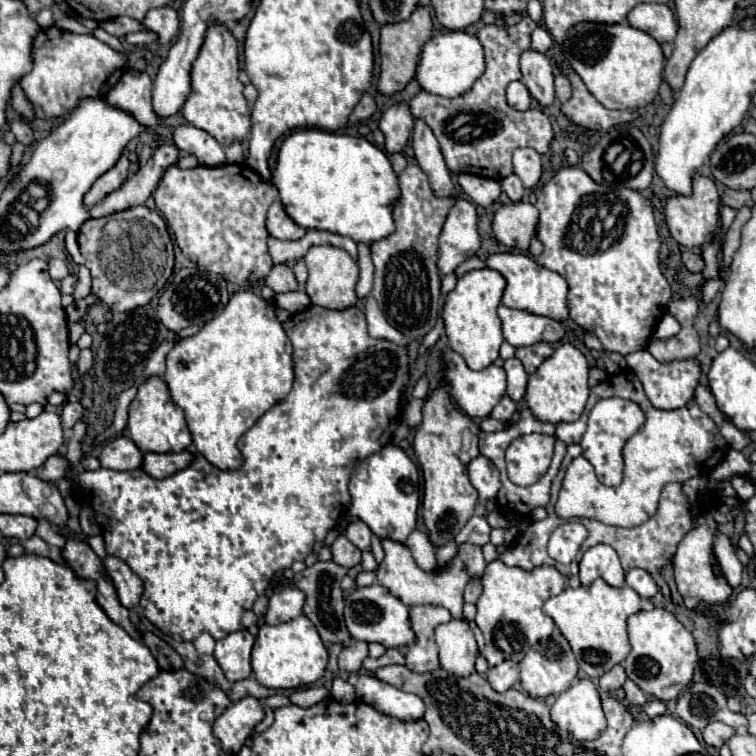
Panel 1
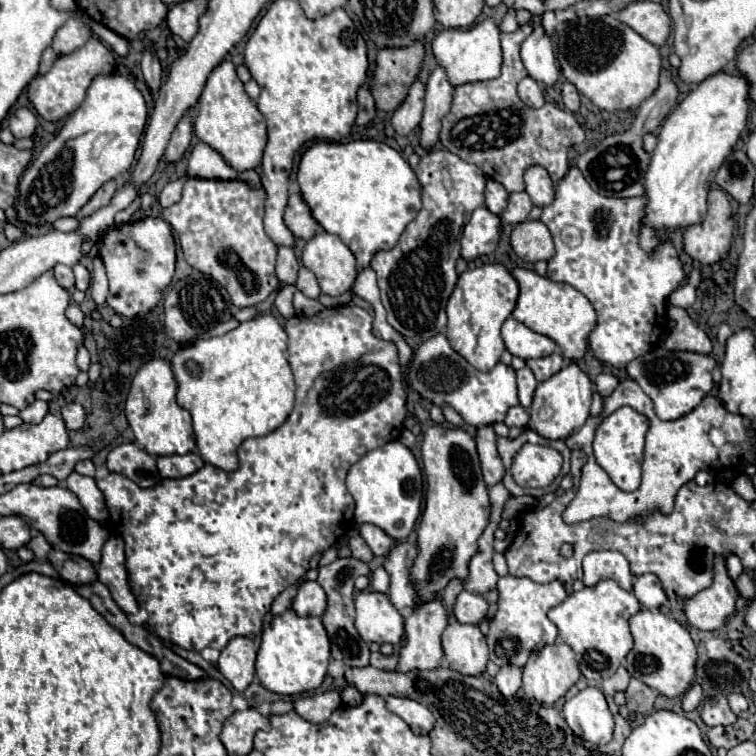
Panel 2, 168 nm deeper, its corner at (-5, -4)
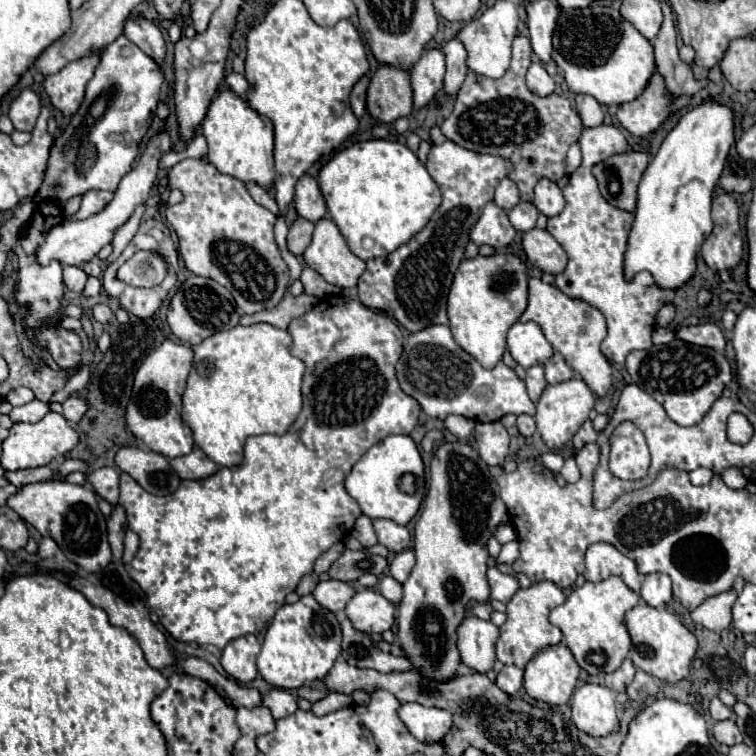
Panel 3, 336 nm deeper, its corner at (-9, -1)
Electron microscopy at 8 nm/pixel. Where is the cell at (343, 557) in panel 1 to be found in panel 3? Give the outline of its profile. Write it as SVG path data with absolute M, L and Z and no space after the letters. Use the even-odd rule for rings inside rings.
M365 515L357 519L351 535L353 535L359 543L363 543L365 547L377 545L377 535L375 535L375 529L373 529L373 521L371 521L369 517L365 517Z

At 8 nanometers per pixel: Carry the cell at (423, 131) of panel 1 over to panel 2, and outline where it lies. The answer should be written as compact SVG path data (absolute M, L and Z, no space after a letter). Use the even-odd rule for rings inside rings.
M435 68L425 86L425 112L421 120L421 146L425 150L433 150L439 142L441 120L451 106L453 86L447 82L443 68Z

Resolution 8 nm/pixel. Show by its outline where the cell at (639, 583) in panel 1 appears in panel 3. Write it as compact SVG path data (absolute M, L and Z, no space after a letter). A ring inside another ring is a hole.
M663 573L647 575L641 585L641 597L651 607L665 607L667 603L671 603L673 595L671 595L669 575L663 575Z

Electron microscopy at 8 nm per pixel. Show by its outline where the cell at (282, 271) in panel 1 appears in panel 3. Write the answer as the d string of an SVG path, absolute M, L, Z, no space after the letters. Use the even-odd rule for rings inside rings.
M297 217L295 223L289 227L289 235L287 235L287 245L289 245L289 251L297 257L303 255L303 251L307 249L307 245L311 243L311 235L313 235L313 223L303 219L303 217Z

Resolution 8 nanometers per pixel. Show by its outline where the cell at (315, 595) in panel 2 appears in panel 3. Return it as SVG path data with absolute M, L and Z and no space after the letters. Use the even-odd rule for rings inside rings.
M321 581L315 591L313 591L315 599L319 599L319 603L323 603L323 607L327 607L329 611L343 611L347 601L355 595L353 585L345 583L345 581Z

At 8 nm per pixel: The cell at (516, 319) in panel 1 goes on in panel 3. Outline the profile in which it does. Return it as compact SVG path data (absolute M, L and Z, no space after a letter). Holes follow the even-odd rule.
M517 321L507 331L507 347L509 347L511 357L523 369L545 363L553 355L553 347L545 339L545 335L537 323L519 323Z

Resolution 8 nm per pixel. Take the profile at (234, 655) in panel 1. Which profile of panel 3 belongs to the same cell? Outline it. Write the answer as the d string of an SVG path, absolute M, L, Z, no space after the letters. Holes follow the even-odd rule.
M243 635L239 639L233 639L221 653L221 665L239 683L249 683L257 677L255 657L259 649L261 645L255 635Z

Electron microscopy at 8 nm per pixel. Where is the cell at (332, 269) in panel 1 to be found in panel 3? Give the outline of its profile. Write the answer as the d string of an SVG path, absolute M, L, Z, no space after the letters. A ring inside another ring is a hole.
M329 217L315 223L313 241L305 249L303 261L331 285L343 289L355 287L365 271L365 261L351 253L341 231Z

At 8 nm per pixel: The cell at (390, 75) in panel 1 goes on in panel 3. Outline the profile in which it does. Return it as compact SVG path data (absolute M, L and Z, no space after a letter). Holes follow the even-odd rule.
M379 67L367 89L367 111L381 123L395 123L413 111L409 71Z

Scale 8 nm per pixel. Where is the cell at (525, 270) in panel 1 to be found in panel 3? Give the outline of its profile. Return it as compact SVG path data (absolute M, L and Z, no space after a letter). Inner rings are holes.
M529 279L529 305L521 315L521 323L527 321L535 321L537 325L541 325L553 349L563 355L567 365L579 373L579 377L589 385L595 395L609 395L613 387L613 369L599 349L601 341L607 335L607 325L599 309L577 299L567 299L567 295L563 295L557 287L547 285L541 279Z

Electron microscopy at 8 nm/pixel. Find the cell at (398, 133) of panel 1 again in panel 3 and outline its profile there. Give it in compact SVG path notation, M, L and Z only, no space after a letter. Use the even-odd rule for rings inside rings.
M425 49L421 59L411 67L411 87L413 87L413 105L421 109L431 103L433 95L443 87L445 75L445 53L441 49Z

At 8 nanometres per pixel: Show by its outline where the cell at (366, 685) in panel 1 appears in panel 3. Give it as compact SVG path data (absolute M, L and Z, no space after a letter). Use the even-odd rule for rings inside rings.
M403 703L399 717L411 735L421 743L437 743L449 733L453 719L449 711L437 707L423 707L419 703Z

